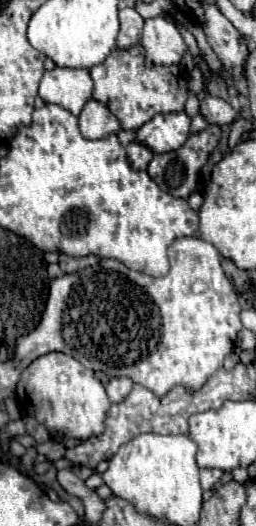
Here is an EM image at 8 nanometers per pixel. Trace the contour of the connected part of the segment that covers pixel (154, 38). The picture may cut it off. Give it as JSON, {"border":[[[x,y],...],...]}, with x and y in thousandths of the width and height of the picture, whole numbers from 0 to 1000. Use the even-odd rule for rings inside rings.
{"border":[[[637,32],[566,36],[551,89],[566,93],[566,124],[699,120],[730,86],[676,44]]]}

